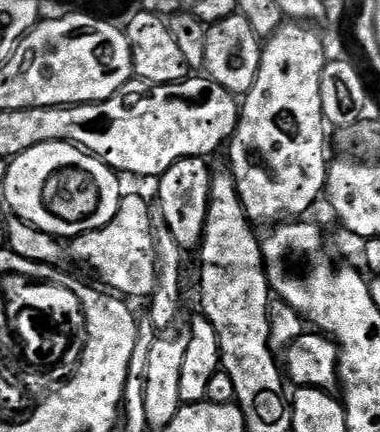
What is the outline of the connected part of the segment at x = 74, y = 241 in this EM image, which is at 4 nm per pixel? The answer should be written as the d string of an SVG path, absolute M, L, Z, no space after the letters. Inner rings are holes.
M127 193L116 216L112 216L112 220L104 224L104 228L96 228L92 232L84 232L69 239L69 257L71 254L76 261L95 270L102 277L101 285L109 288L115 295L125 296L127 299L149 299L158 283L158 251L154 249L151 209L151 203L146 203L140 195Z

